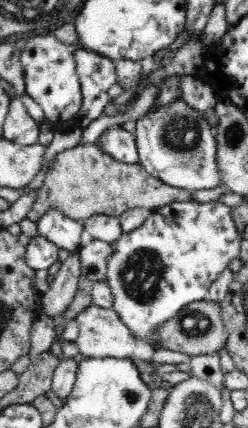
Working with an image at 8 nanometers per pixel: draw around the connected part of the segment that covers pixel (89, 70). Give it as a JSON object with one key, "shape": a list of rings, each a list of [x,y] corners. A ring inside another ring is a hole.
{"shape":[[[78,47],[74,56],[82,97],[78,124],[85,129],[110,102],[108,90],[117,81],[116,69],[109,58],[83,48]]]}

